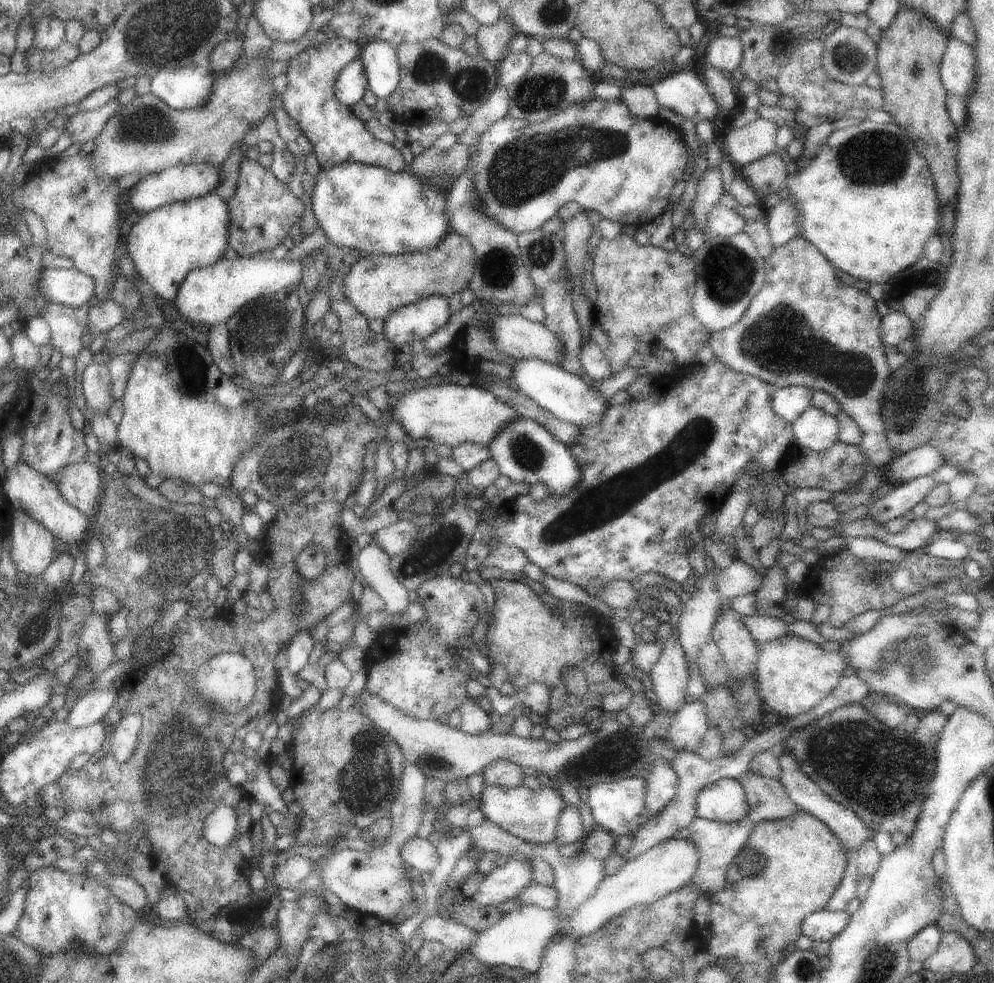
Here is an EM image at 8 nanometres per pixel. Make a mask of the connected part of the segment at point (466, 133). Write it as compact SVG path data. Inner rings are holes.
M500 84L492 95L470 115L470 124L458 135L459 142L467 147L478 144L482 132L486 132L497 120L509 114L509 94L506 86Z

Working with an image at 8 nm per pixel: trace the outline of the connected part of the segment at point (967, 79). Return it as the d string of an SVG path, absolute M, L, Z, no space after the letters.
M949 39L943 62L940 62L940 74L947 94L972 96L976 88L976 52L965 42Z

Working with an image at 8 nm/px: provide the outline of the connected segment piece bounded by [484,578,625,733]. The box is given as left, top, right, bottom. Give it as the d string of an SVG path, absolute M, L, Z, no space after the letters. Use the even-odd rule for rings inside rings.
M492 579L490 581L494 590L495 605L490 620L493 620L491 626L486 632L484 644L488 647L487 657L494 662L500 662L506 666L509 678L520 682L520 689L526 688L530 683L542 683L549 687L549 711L547 714L547 724L552 726L559 733L566 726L576 726L583 722L585 714L589 710L596 710L602 706L602 698L610 692L620 692L624 690L625 682L616 678L612 657L610 656L616 651L616 636L613 634L611 625L601 614L592 616L578 616L572 620L562 620L558 618L550 608L544 604L544 600L536 593L527 583L520 581L510 581L507 579ZM568 666L578 666L586 672L588 683L592 684L592 690L588 689L588 694L584 696L574 696L568 690L564 692L563 678L560 676L562 670L566 670Z

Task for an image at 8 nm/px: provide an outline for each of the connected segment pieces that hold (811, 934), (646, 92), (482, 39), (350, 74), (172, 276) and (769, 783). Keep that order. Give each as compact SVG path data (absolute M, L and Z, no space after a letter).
M830 910L816 911L802 922L804 936L813 941L829 942L836 938L848 924L851 914L847 910L834 912Z
M621 82L620 99L634 116L646 120L658 118L661 106L651 86Z
M503 15L496 24L480 24L474 35L479 46L479 55L488 61L497 64L510 51L508 43L517 34L514 24Z
M358 56L339 74L339 80L335 85L336 100L344 102L346 106L354 106L364 98L368 88L368 79L364 74L364 66L362 66Z
M210 193L198 198L188 198L180 202L159 206L153 211L143 214L141 217L127 224L128 256L141 278L152 288L154 294L162 300L172 300L179 294L180 286L184 278L196 268L210 266L218 262L228 248L228 230L230 230L230 210L226 199L218 194Z
M748 771L740 776L739 781L746 788L747 801L751 805L749 815L754 823L761 820L784 820L800 810L779 779Z

